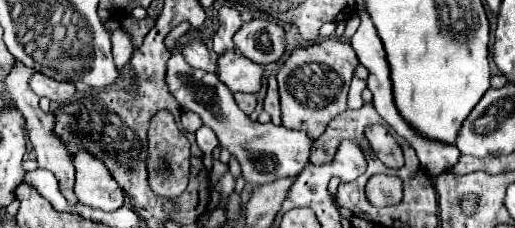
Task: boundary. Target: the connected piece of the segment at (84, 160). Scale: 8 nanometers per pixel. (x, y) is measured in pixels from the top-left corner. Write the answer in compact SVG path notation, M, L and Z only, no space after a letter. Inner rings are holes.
M77 152L73 164L77 170L75 194L81 204L99 208L103 212L115 212L125 204L121 186L111 178L101 160L91 156L89 152Z

